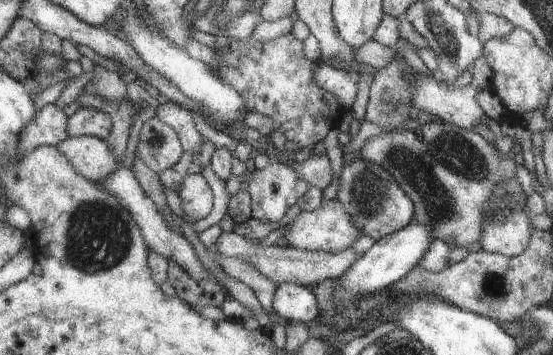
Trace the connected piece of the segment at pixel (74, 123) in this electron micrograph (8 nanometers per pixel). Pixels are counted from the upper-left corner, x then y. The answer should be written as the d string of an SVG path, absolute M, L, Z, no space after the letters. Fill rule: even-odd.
M80 107L67 121L68 137L87 135L105 140L111 127L109 114L93 107Z

